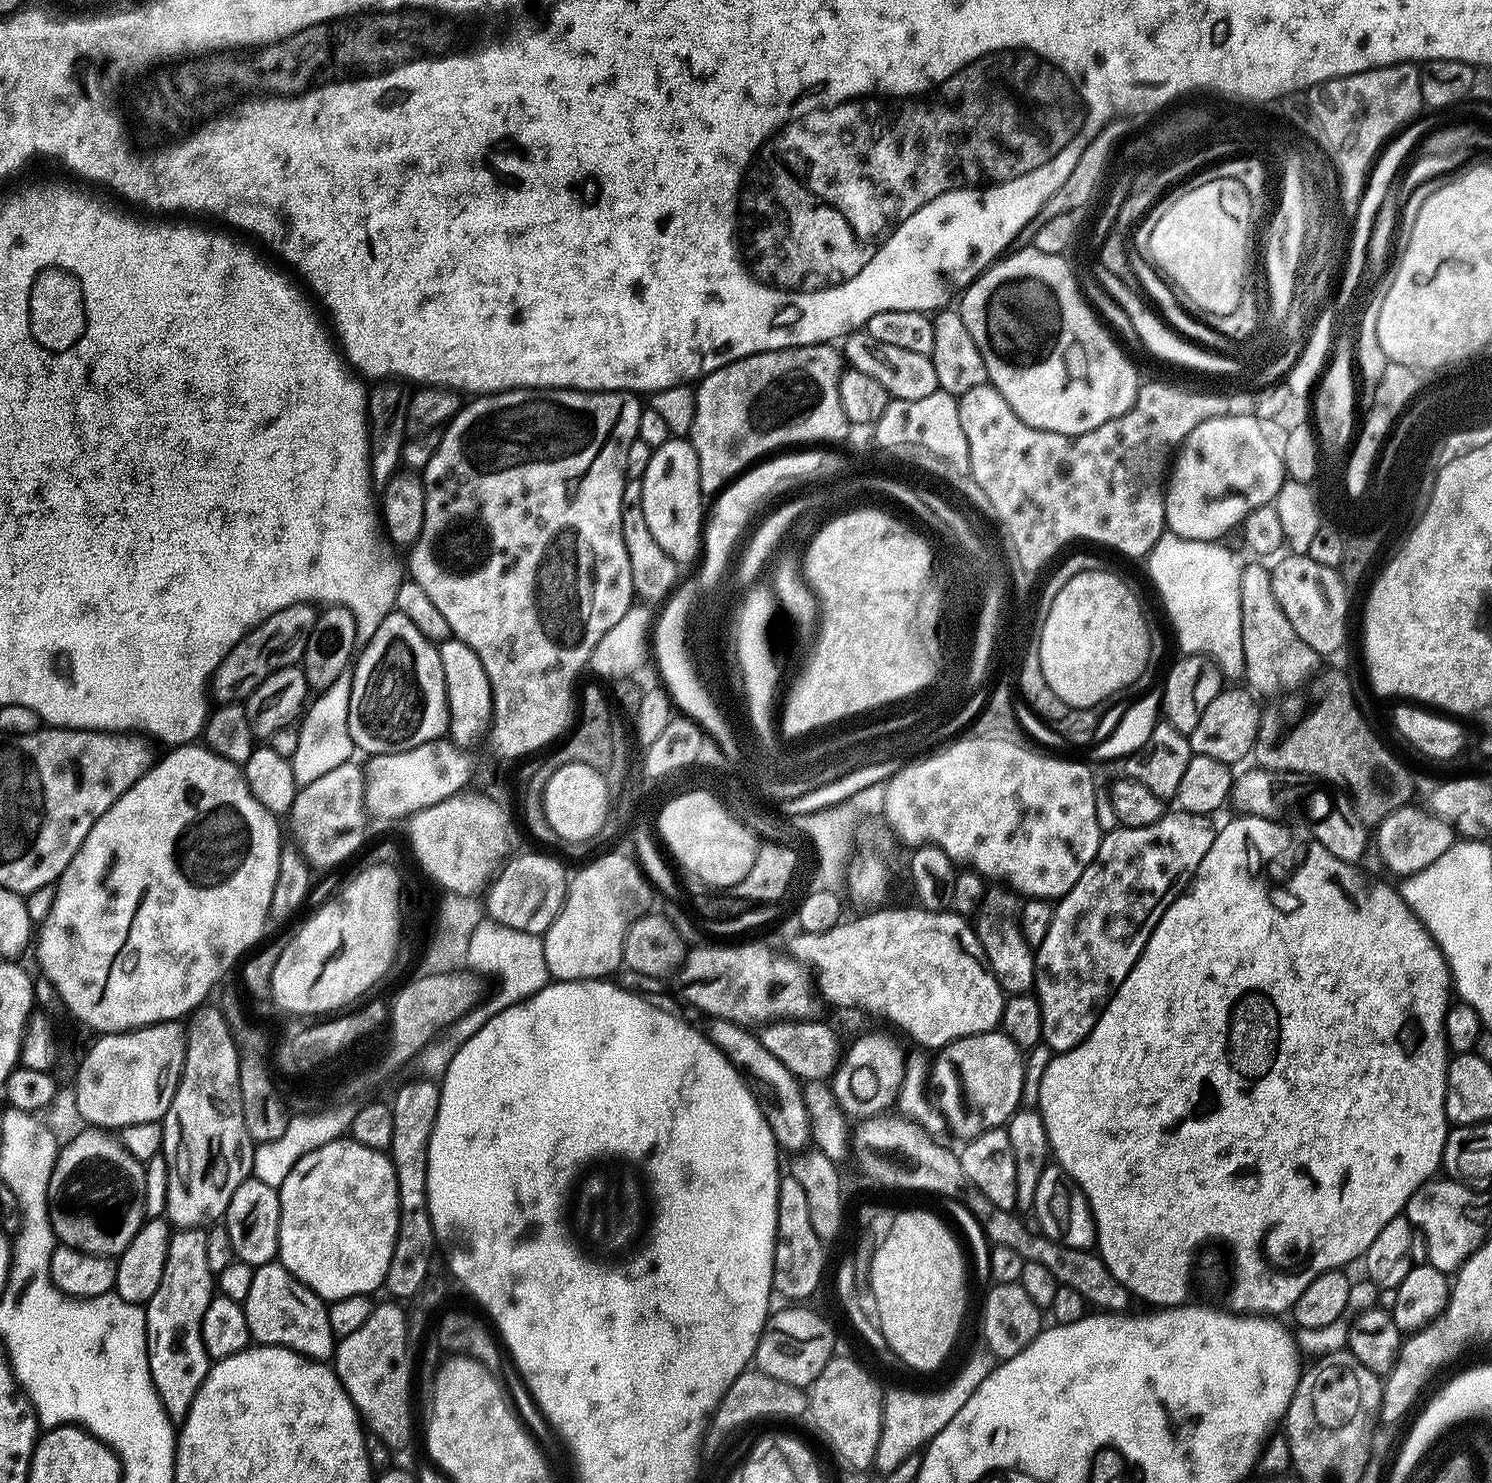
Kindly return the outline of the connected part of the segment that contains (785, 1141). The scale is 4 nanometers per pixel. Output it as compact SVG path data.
M715 1018L707 1021L708 1030L706 1037L717 1050L724 1055L745 1077L757 1080L764 1084L766 1091L772 1095L772 1104L766 1108L766 1119L768 1125L772 1127L772 1135L776 1137L776 1143L781 1149L788 1149L789 1152L796 1152L805 1147L804 1143L809 1143L812 1134L812 1121L808 1119L808 1111L804 1105L804 1095L801 1083L797 1077L792 1075L770 1050L766 1050L764 1043L760 1041L759 1035L755 1031L749 1030L743 1024L735 1024L729 1020L718 1020Z

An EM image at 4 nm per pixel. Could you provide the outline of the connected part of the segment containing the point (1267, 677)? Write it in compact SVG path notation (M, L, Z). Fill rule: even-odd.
M1260 564L1243 565L1244 573L1240 583L1240 621L1242 622L1242 646L1244 647L1244 676L1247 687L1253 693L1264 696L1280 696L1300 688L1316 672L1322 660L1316 652L1290 626L1290 618L1282 614L1278 600L1272 590L1272 574Z

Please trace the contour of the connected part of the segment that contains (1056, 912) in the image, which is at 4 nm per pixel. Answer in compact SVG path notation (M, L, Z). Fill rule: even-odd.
M1165 811L1150 826L1118 826L1112 832L1103 833L1096 856L1090 866L1082 870L1082 878L1078 878L1078 882L1074 882L1071 890L1059 897L1053 907L1050 930L1046 930L1046 938L1042 938L1040 947L1034 952L1034 995L1042 1014L1042 1040L1053 1053L1077 1048L1091 1034L1118 986L1122 986L1138 962L1162 914L1166 914L1177 896L1191 884L1202 858L1206 858L1206 850L1210 850L1214 842L1217 829L1212 828L1213 821L1209 817L1171 811Z

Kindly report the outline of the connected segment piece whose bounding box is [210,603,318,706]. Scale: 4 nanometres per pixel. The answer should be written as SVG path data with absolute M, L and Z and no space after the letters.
M311 603L286 606L286 610L278 610L278 614L266 618L257 628L247 632L228 651L226 658L222 658L210 677L210 696L212 690L212 696L217 700L215 703L221 706L247 701L254 689L270 678L270 674L299 665L317 615L317 609Z

